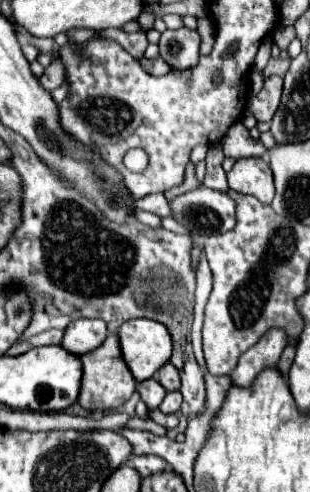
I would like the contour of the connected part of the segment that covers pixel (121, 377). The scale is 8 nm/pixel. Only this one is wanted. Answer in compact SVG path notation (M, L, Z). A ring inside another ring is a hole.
M109 334L107 340L97 350L81 356L81 362L83 362L83 386L81 386L81 394L79 394L79 404L83 408L87 408L91 412L113 410L113 408L119 408L123 402L127 402L131 398L131 394L135 392L137 382L121 356L117 334Z

